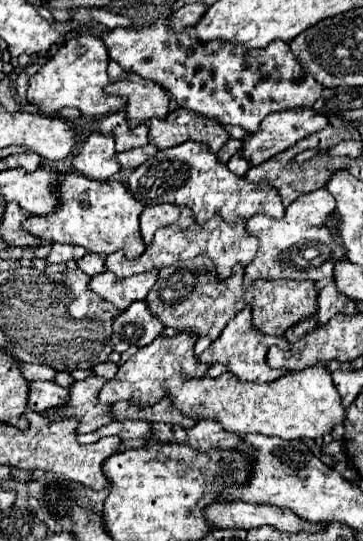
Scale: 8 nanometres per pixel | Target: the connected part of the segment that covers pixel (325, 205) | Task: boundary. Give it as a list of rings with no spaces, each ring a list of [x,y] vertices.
[[[325,189],[297,197],[287,209],[281,221],[265,215],[253,215],[245,223],[247,235],[257,237],[259,251],[255,259],[245,267],[245,287],[257,279],[293,279],[293,281],[321,281],[333,275],[333,263],[343,259],[343,249],[335,243],[333,235],[323,227],[329,213],[335,209],[335,199]]]

